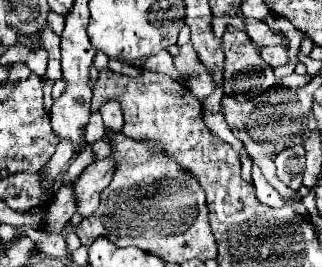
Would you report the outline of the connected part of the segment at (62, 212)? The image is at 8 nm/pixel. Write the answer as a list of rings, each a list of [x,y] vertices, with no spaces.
[[[69,182],[57,190],[57,194],[49,206],[49,222],[53,222],[53,234],[63,232],[65,224],[77,212],[77,204],[73,198],[75,198],[73,182]]]

